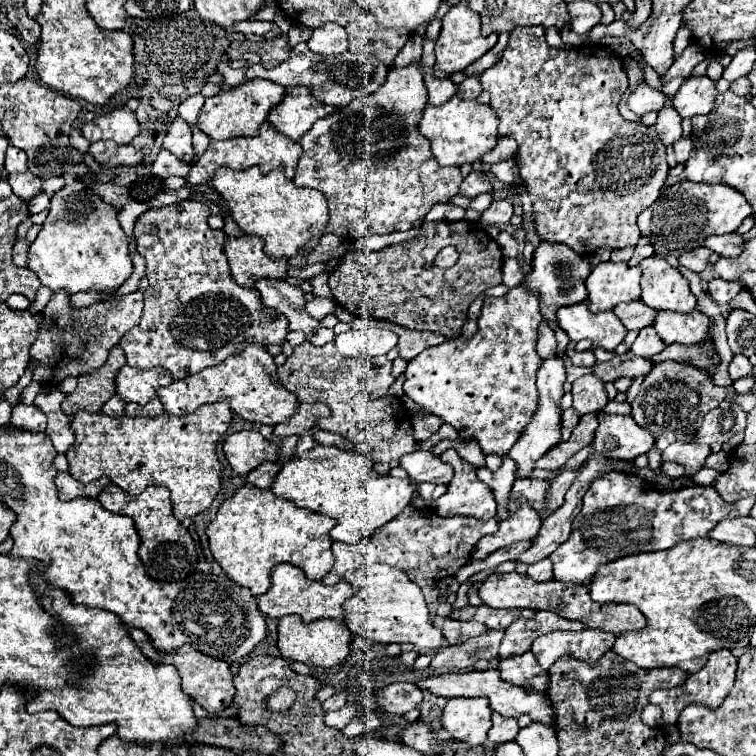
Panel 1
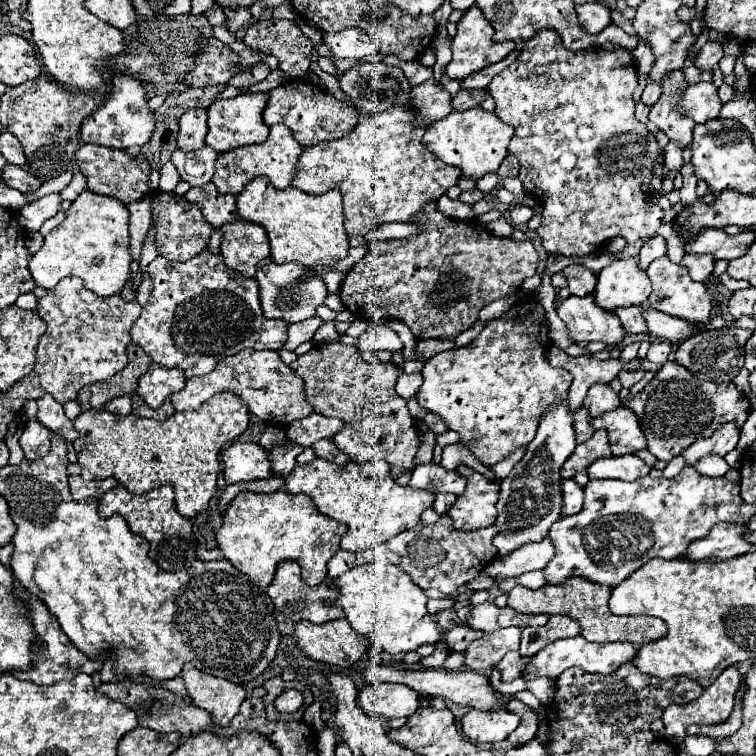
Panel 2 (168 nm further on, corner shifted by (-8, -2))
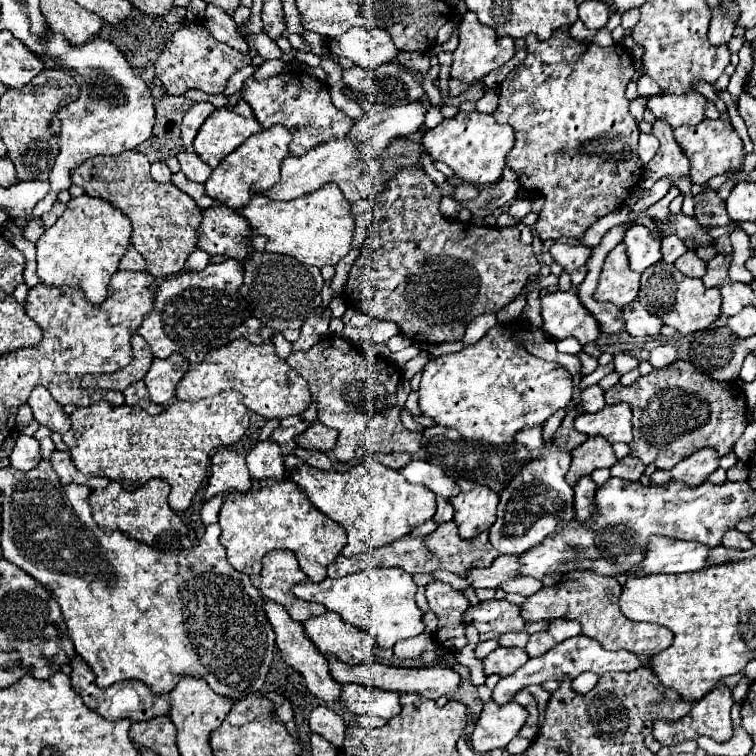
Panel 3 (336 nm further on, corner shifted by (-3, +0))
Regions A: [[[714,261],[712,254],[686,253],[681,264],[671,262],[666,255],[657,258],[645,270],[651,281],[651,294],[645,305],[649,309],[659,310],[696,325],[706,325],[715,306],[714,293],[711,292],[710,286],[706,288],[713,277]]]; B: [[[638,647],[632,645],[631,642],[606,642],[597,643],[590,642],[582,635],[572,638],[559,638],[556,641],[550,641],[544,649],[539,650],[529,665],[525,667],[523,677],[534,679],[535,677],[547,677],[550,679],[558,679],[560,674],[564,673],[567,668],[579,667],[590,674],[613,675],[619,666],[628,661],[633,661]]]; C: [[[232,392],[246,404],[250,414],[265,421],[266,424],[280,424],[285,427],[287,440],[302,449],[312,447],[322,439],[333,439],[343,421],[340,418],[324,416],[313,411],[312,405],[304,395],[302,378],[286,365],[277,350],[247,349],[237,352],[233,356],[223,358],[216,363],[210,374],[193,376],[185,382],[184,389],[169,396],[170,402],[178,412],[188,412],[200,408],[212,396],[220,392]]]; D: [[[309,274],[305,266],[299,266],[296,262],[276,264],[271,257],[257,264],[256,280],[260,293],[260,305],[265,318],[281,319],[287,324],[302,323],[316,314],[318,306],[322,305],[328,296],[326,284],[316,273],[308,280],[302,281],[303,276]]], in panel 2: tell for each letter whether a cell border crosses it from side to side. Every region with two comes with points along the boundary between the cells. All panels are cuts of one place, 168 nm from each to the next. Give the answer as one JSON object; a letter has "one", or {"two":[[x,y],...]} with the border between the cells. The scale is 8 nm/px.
{"A":{"two":[[680,264],[694,279],[707,282]]},"B":"one","C":{"two":[[312,411],[292,421],[285,427]]},"D":"one"}

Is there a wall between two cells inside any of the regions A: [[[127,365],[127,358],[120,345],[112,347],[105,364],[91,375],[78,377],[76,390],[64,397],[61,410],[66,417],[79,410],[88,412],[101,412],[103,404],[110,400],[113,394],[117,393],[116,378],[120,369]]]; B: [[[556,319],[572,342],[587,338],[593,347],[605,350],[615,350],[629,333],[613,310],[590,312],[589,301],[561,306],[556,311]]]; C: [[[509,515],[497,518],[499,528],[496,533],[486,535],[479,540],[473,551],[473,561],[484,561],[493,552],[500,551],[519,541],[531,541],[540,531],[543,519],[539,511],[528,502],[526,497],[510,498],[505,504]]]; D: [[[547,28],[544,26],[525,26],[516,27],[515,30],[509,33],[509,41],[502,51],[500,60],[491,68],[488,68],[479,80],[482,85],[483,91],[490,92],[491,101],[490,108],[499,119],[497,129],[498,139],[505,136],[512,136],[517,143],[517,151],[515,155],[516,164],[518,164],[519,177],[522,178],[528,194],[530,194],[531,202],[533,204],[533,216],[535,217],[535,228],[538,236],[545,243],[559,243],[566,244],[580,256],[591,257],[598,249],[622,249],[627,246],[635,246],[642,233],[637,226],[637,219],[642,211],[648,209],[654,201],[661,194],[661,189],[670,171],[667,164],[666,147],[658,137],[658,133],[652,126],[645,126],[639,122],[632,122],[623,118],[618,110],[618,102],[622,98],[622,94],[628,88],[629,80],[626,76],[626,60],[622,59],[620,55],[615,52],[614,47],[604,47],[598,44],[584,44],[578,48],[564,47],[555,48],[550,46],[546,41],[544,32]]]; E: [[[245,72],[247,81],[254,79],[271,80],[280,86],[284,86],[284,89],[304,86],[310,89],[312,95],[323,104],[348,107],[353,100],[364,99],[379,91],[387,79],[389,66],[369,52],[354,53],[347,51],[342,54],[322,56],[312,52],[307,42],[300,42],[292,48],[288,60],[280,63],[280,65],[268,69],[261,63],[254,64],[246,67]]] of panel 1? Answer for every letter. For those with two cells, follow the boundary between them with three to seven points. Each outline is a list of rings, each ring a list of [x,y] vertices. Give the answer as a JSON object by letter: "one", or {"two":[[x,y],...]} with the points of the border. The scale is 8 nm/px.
{"A":"one","B":"one","C":"one","D":"one","E":"one"}

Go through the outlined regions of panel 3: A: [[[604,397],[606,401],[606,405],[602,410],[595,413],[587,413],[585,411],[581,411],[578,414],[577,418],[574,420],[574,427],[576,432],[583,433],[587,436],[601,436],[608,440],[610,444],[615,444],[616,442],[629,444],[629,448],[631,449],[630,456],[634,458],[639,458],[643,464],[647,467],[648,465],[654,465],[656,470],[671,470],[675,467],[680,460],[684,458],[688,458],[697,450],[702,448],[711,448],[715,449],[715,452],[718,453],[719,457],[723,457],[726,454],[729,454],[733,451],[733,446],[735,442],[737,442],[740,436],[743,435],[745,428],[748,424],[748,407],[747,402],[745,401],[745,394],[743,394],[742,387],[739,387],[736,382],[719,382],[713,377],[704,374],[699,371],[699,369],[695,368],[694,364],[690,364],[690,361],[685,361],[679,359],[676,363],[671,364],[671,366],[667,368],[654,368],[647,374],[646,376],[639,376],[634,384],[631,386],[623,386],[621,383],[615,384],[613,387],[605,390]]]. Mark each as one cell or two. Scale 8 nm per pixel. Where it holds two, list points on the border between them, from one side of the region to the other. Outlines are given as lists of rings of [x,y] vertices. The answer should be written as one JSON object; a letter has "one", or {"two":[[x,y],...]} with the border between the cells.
{"A":{"two":[[606,405],[624,402],[630,408],[632,440],[628,443]]}}

